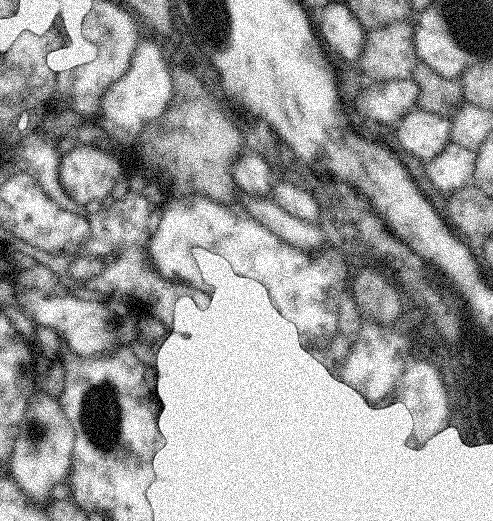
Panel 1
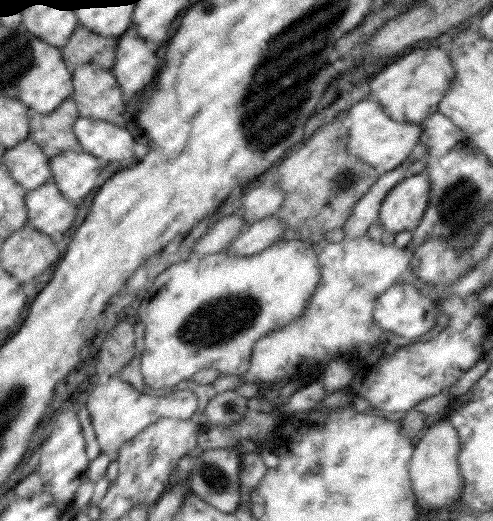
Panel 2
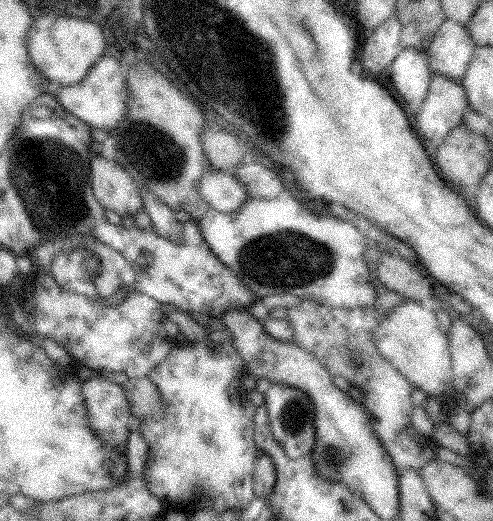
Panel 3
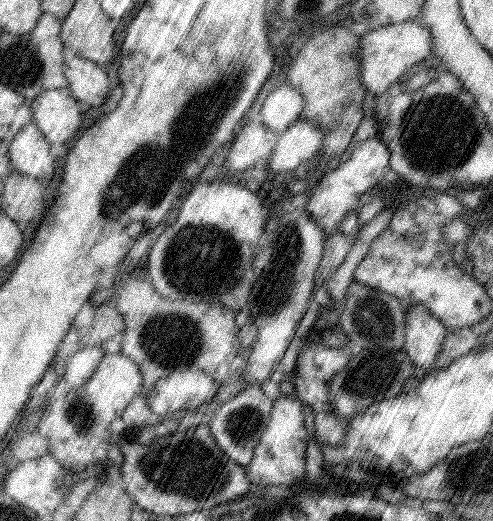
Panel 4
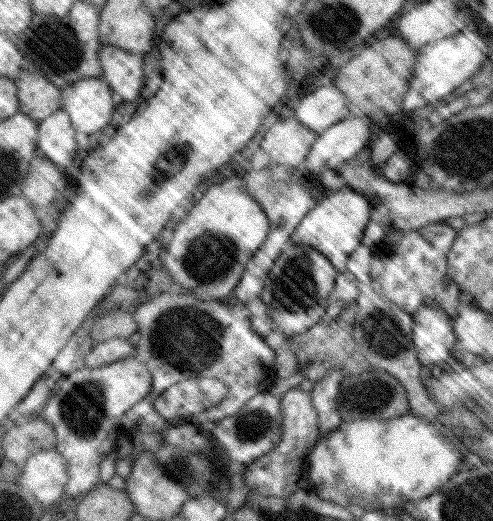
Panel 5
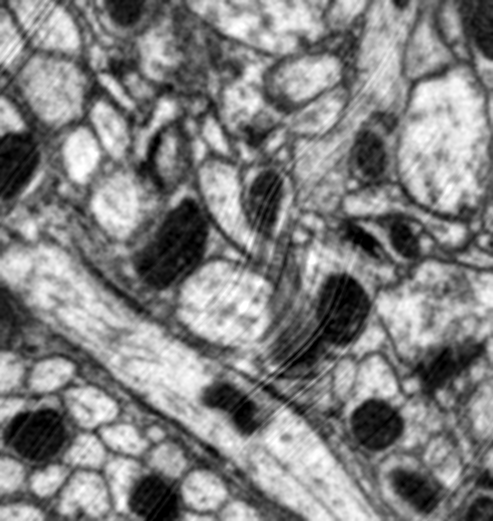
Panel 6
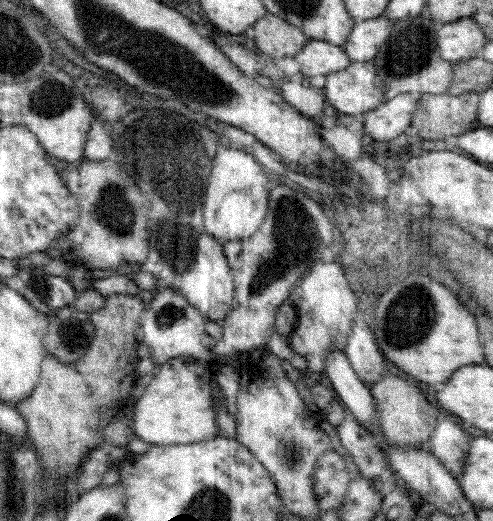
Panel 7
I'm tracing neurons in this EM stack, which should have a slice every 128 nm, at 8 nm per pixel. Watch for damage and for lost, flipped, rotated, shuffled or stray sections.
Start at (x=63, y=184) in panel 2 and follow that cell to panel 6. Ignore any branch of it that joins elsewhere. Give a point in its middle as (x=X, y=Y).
(x=87, y=405)

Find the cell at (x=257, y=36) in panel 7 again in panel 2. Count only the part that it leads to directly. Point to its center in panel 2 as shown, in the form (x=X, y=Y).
(x=29, y=255)

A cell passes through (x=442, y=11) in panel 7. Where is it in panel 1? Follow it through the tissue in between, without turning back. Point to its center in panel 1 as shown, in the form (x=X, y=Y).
(x=481, y=84)

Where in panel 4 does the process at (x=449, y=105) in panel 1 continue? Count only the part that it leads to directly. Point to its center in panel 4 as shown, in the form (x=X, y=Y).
(x=32, y=64)

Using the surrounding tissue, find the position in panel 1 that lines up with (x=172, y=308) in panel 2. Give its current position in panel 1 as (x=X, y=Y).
(x=309, y=269)

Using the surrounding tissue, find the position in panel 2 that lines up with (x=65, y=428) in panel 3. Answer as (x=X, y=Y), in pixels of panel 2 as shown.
(x=474, y=444)

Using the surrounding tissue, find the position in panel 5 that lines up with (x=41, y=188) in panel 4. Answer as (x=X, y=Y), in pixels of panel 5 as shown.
(x=58, y=179)

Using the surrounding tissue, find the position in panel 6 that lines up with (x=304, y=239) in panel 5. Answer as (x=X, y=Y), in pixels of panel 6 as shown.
(x=225, y=212)

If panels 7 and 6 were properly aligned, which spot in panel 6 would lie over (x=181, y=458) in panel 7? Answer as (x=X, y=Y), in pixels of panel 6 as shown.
(x=294, y=33)

